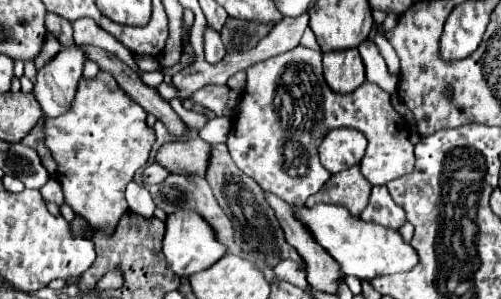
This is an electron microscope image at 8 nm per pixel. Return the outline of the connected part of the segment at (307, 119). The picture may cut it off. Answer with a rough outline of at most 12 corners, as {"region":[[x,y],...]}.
{"region":[[301,45],[247,69],[227,147],[263,191],[304,205],[337,127],[371,185],[413,171],[409,125],[367,81],[331,91]]}

